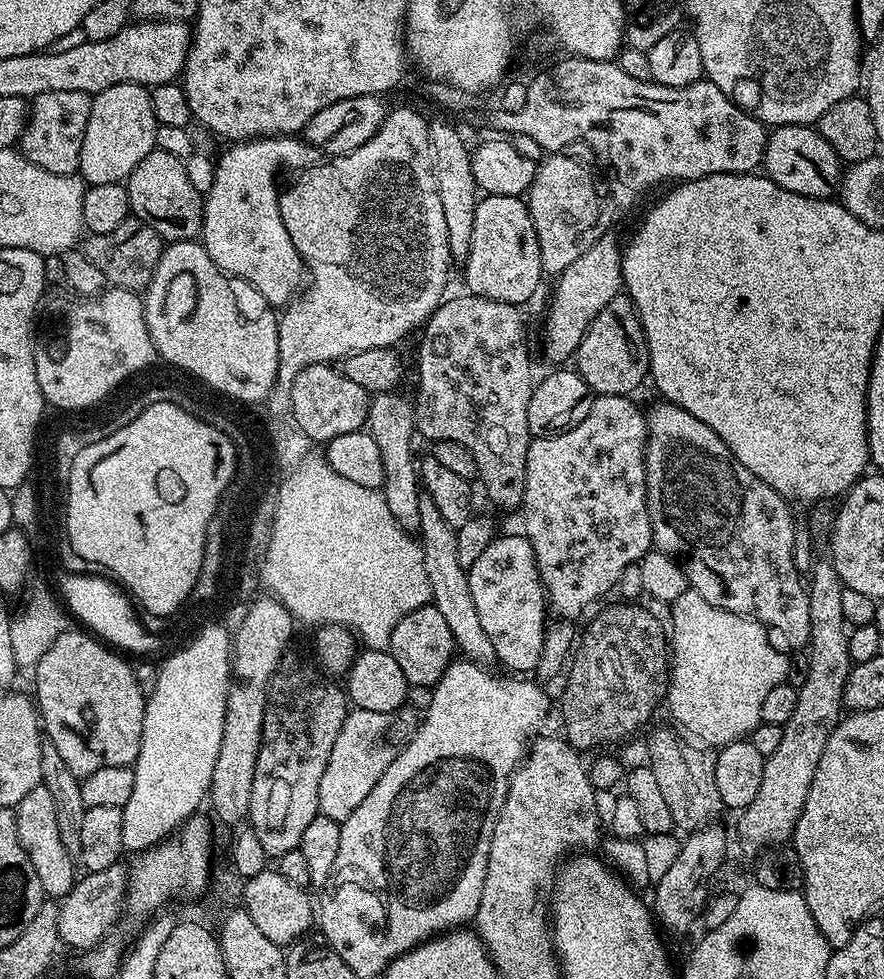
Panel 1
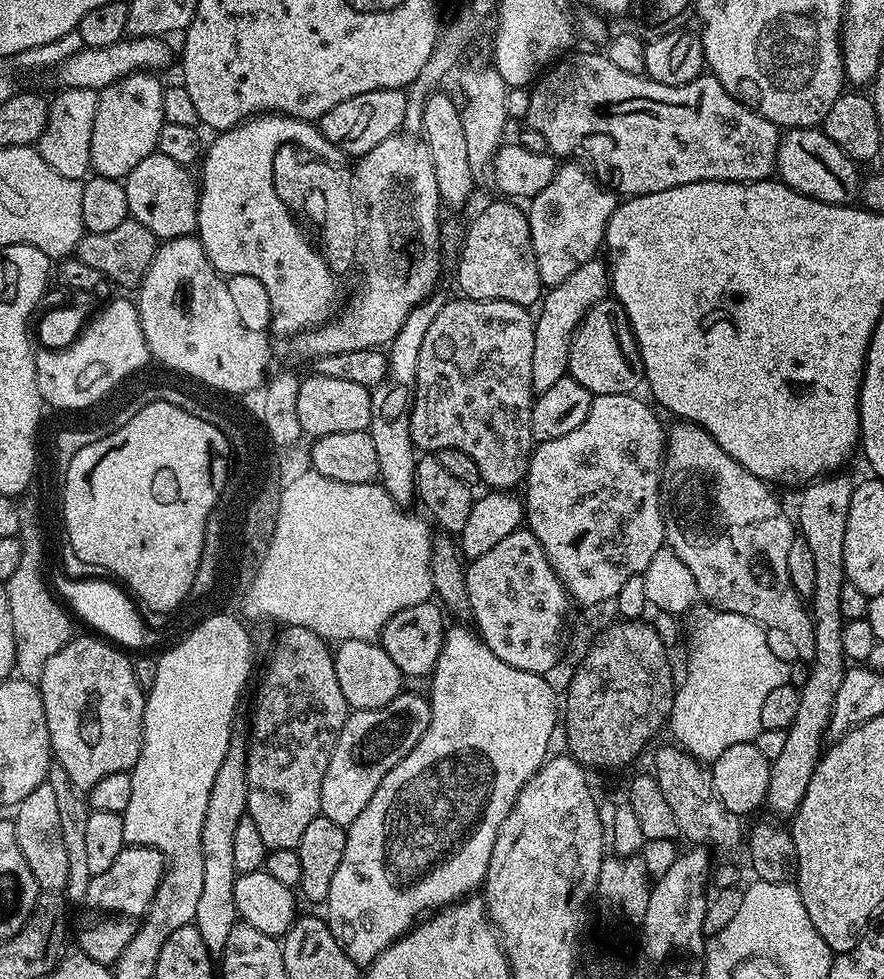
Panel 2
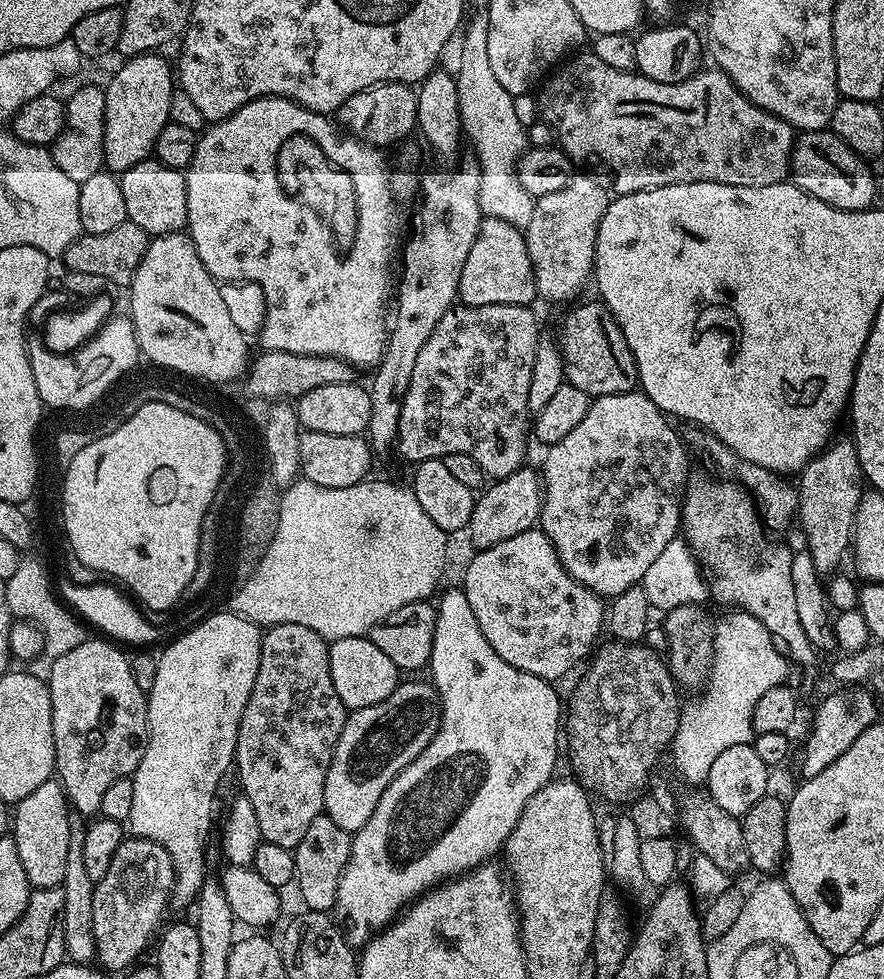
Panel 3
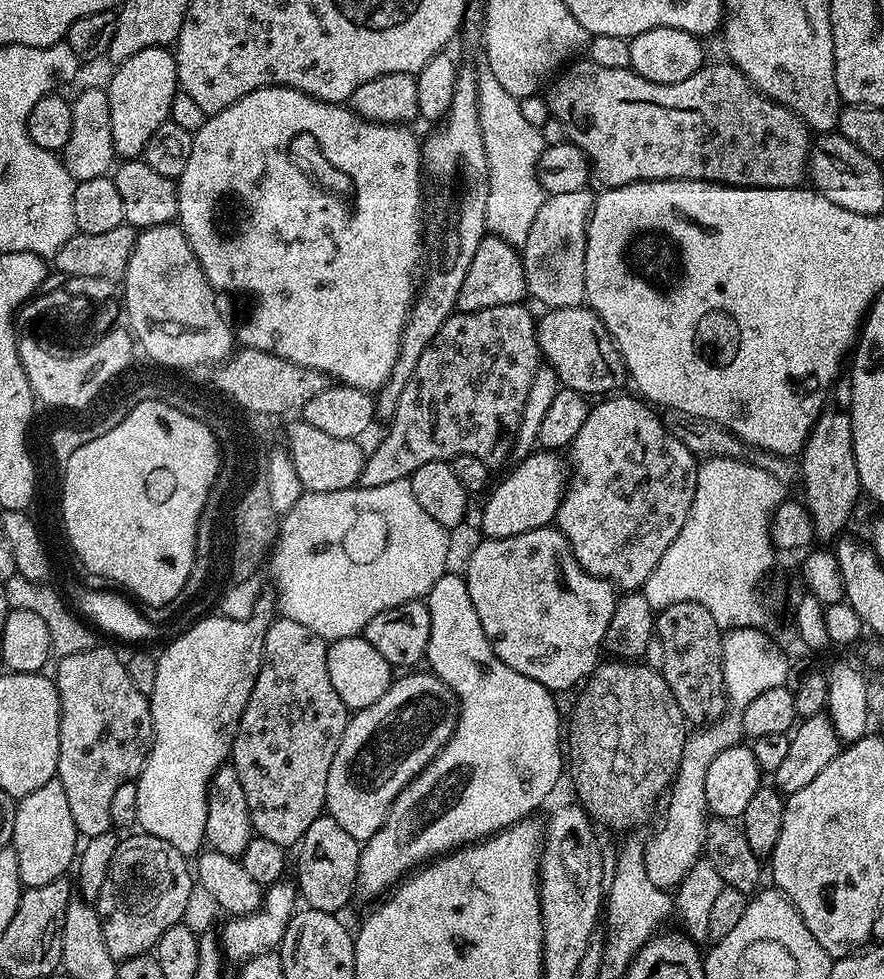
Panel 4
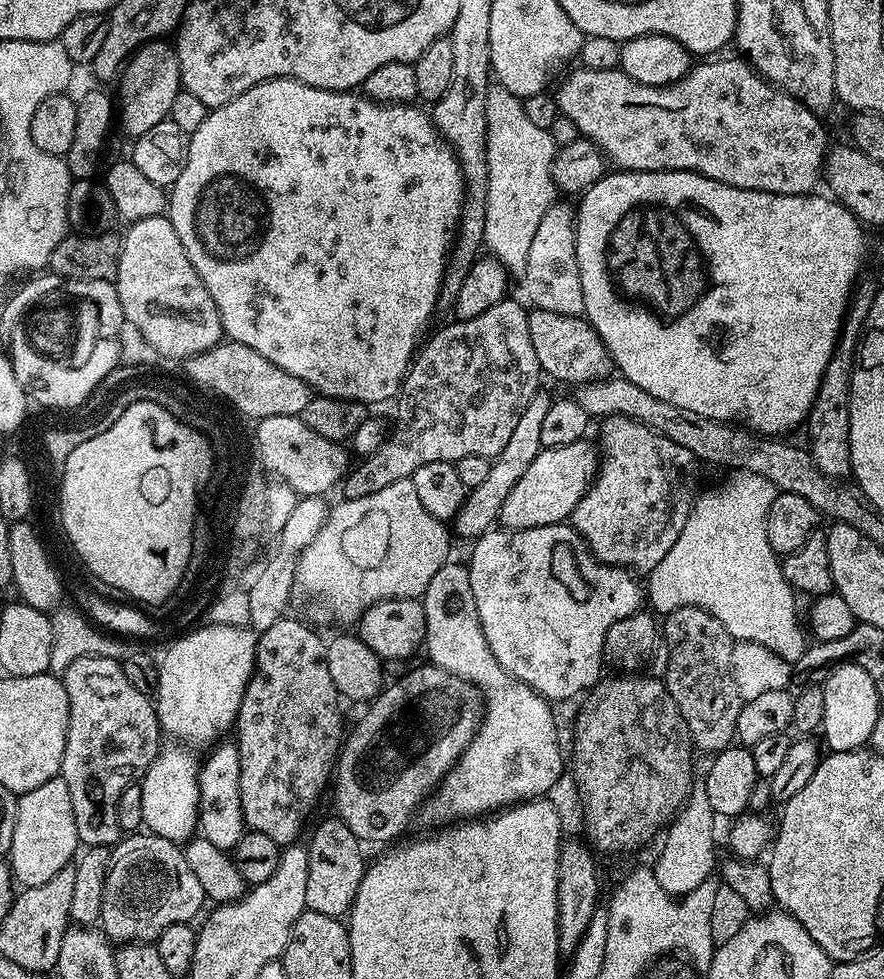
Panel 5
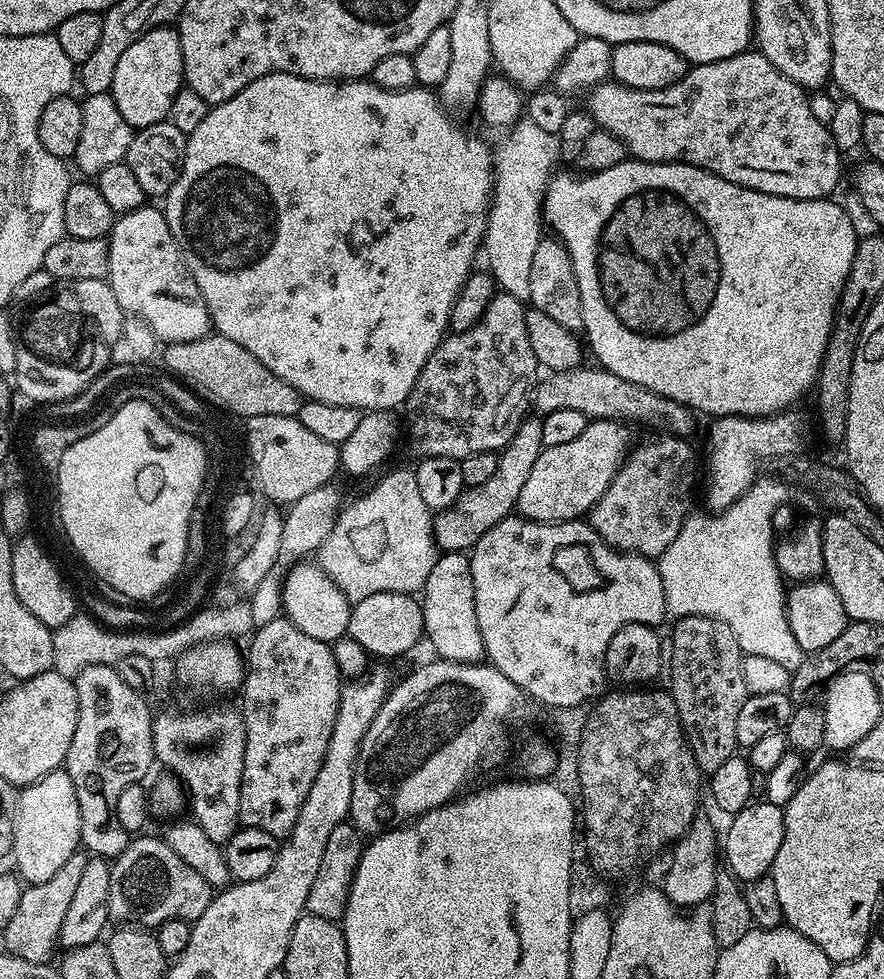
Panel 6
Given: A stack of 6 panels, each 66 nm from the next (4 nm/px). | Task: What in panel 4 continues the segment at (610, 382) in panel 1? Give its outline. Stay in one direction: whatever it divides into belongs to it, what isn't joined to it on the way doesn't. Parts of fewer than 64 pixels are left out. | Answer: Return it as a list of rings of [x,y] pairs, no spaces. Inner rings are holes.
[[[584,304],[578,306],[566,306],[565,308],[549,308],[536,321],[536,341],[540,347],[541,357],[546,361],[547,367],[556,371],[556,376],[560,379],[561,385],[575,392],[582,392],[589,398],[604,398],[609,394],[616,394],[625,383],[629,383],[628,367],[624,365],[622,354],[602,318],[593,308]]]

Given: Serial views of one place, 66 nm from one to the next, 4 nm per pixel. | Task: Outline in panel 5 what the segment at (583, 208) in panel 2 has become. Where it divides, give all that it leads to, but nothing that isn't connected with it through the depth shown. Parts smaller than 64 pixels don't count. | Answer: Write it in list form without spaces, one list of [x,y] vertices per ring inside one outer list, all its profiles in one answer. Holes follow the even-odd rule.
[[[561,202],[552,203],[531,240],[530,252],[526,257],[526,272],[522,279],[527,303],[532,308],[554,310],[554,314],[584,316],[582,298],[582,274],[578,270],[576,253],[576,225],[574,212]]]

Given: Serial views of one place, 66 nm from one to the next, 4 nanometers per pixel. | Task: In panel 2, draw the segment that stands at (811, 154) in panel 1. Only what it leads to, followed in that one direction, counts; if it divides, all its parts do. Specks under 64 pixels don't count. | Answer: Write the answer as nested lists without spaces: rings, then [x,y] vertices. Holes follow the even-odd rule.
[[[819,127],[814,128],[790,128],[781,135],[778,154],[776,155],[775,175],[779,183],[787,188],[793,188],[795,192],[801,192],[803,196],[809,196],[815,200],[821,200],[827,204],[848,204],[861,195],[862,192],[862,172],[859,172],[857,161],[852,160]]]

